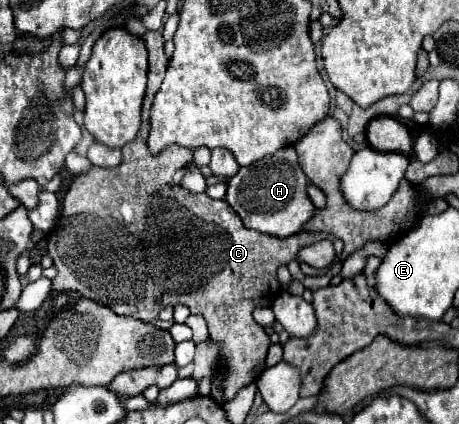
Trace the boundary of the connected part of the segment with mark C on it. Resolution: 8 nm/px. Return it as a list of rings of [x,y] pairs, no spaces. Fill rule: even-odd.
[[[146,32],[144,44],[148,48],[148,86],[146,96],[142,104],[142,124],[136,140],[122,146],[122,162],[114,168],[92,168],[86,176],[78,176],[64,202],[62,202],[62,214],[48,234],[48,254],[54,260],[54,266],[58,268],[58,276],[52,280],[56,292],[76,292],[78,296],[90,298],[94,302],[100,302],[108,308],[112,308],[120,316],[132,316],[140,318],[144,322],[154,322],[158,318],[158,312],[166,306],[184,304],[192,310],[192,314],[204,314],[208,322],[210,336],[222,344],[220,352],[220,370],[226,374],[224,382],[224,400],[232,400],[236,392],[242,387],[255,382],[256,366],[260,366],[266,360],[270,338],[264,332],[264,328],[252,318],[252,310],[256,306],[272,306],[276,296],[280,294],[280,282],[276,278],[276,272],[282,264],[288,264],[292,258],[296,258],[296,252],[302,246],[310,246],[321,240],[332,240],[336,248],[336,256],[340,256],[342,240],[326,234],[326,232],[298,232],[288,238],[274,238],[268,234],[260,234],[256,230],[244,228],[240,216],[232,210],[232,206],[226,200],[214,200],[206,192],[192,194],[184,190],[180,184],[172,182],[174,172],[184,168],[192,162],[192,148],[184,146],[168,146],[158,156],[152,156],[146,148],[146,136],[148,136],[148,110],[152,106],[154,94],[160,88],[164,80],[164,72],[168,66],[168,58],[164,56],[164,38],[156,32]],[[112,196],[132,196],[132,200],[138,200],[140,204],[140,216],[134,216],[128,224],[120,224],[124,228],[124,236],[128,236],[128,256],[140,256],[140,268],[144,268],[142,276],[130,276],[130,270],[110,270],[110,266],[96,266],[96,228],[104,228],[104,224],[96,224],[100,216],[108,216],[104,208],[108,208],[108,200]]]

